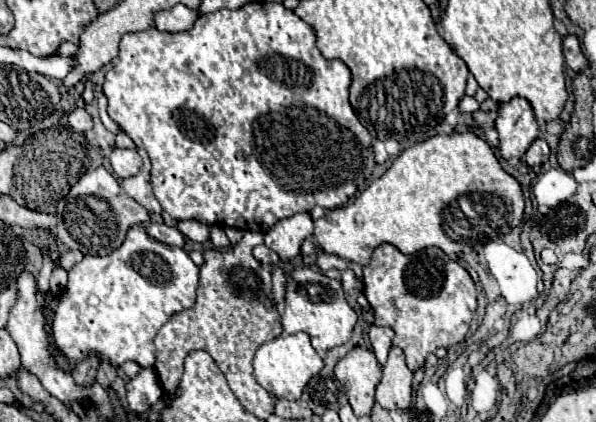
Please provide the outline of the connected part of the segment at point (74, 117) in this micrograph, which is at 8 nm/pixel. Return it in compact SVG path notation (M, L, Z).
M73 109L69 113L69 127L73 131L85 133L85 131L89 131L93 127L93 121L91 121L91 117L89 117L89 113L85 109Z

